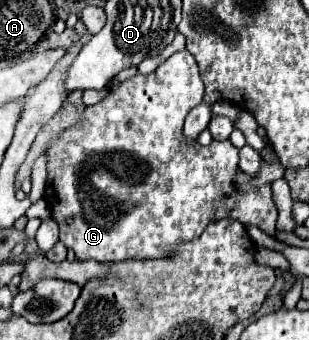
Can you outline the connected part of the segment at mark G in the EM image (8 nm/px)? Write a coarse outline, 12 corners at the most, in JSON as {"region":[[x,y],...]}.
{"region":[[195,58],[125,80],[49,146],[79,260],[171,256],[213,220],[275,234],[239,148],[183,134]]}

